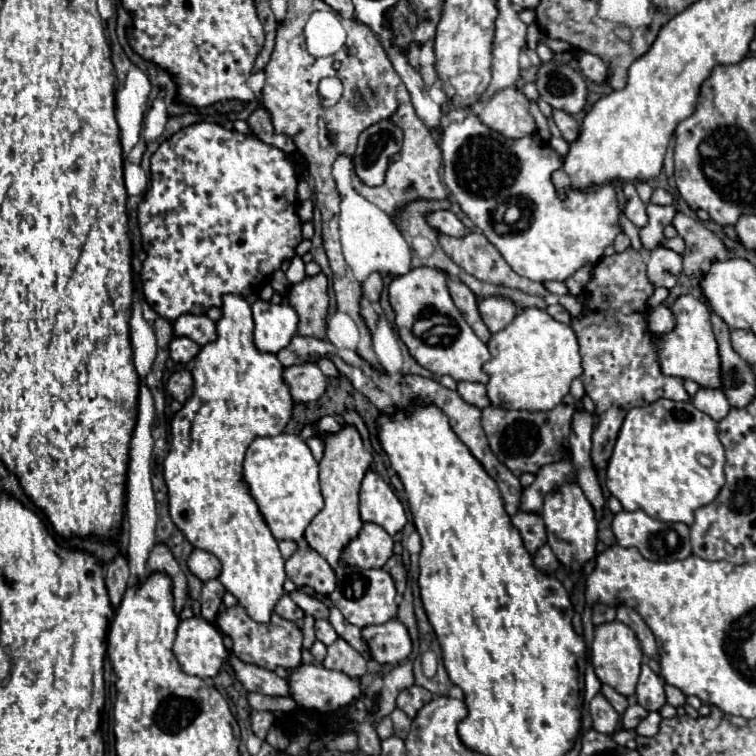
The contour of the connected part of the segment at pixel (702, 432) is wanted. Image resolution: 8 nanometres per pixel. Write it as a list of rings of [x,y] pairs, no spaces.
[[[661,398],[649,406],[641,406],[641,408],[633,408],[627,412],[625,416],[625,422],[619,430],[619,436],[617,436],[617,442],[615,442],[615,448],[613,448],[613,454],[611,454],[611,460],[607,464],[607,488],[611,492],[611,496],[615,496],[621,504],[623,504],[623,510],[627,512],[633,512],[633,510],[643,510],[645,514],[649,514],[651,518],[659,520],[659,522],[683,522],[683,524],[693,524],[695,520],[695,510],[701,508],[701,506],[707,506],[709,502],[713,502],[721,490],[721,486],[725,484],[725,474],[723,474],[723,468],[725,468],[725,452],[723,452],[723,446],[717,438],[717,422],[713,422],[713,418],[701,410],[697,410],[693,406],[693,402],[675,402],[675,400],[667,400],[667,398]]]

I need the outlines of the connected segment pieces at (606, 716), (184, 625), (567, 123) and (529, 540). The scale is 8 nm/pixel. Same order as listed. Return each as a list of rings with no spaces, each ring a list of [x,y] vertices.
[[[601,692],[591,700],[589,712],[591,712],[591,718],[593,718],[593,728],[597,732],[611,736],[617,730],[621,714],[609,704],[609,700]]]
[[[193,616],[179,624],[173,654],[185,674],[215,678],[227,658],[227,648],[213,624]]]
[[[553,110],[553,120],[555,120],[557,128],[561,130],[561,134],[567,142],[575,142],[579,138],[579,124],[573,116],[569,116],[561,110]]]
[[[517,512],[511,518],[513,526],[521,532],[523,544],[529,550],[529,554],[533,556],[545,542],[547,542],[547,534],[545,534],[545,524],[543,518],[539,514],[529,514],[529,512]]]

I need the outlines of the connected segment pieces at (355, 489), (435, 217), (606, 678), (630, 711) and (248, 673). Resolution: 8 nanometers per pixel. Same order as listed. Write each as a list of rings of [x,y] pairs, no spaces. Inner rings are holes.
[[[345,426],[339,434],[329,434],[323,438],[325,442],[325,456],[319,462],[319,480],[321,480],[321,494],[325,500],[325,508],[313,518],[313,522],[305,530],[307,544],[317,550],[327,564],[337,570],[341,564],[341,556],[349,542],[357,538],[363,522],[359,518],[359,488],[365,472],[371,464],[371,454],[365,450],[359,432],[353,426]]]
[[[439,210],[439,212],[431,214],[429,224],[435,226],[441,234],[447,234],[453,238],[463,238],[467,234],[467,228],[463,226],[463,222],[449,210]]]
[[[605,622],[593,628],[593,644],[591,644],[591,658],[595,666],[595,674],[603,684],[613,686],[619,694],[631,696],[635,694],[635,686],[641,672],[641,660],[643,660],[643,648],[637,640],[635,632],[625,626],[623,622]]]
[[[631,704],[631,706],[625,710],[625,714],[623,714],[621,728],[623,728],[623,730],[635,730],[637,724],[639,724],[647,714],[649,714],[649,712],[647,712],[643,706],[639,706],[639,704]]]
[[[231,656],[229,662],[235,670],[235,678],[243,684],[243,688],[247,692],[259,692],[259,694],[267,694],[267,696],[289,696],[287,680],[279,678],[275,672],[253,666],[253,664],[245,664],[245,662],[237,660],[235,656]]]

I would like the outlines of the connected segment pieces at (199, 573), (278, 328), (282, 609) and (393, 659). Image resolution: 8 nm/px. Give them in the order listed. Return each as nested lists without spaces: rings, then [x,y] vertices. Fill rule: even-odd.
[[[193,550],[193,554],[189,556],[189,570],[199,580],[207,582],[221,574],[221,562],[219,562],[219,558],[215,558],[213,554],[209,554],[205,550]]]
[[[257,300],[253,306],[255,346],[261,352],[277,354],[297,334],[297,312],[291,304],[271,304]]]
[[[283,594],[281,598],[279,598],[279,602],[277,602],[277,606],[275,606],[275,612],[281,616],[281,618],[285,618],[285,620],[303,620],[303,616],[305,616],[305,612],[291,600],[291,596],[289,594]]]
[[[389,620],[381,626],[367,626],[363,630],[369,642],[369,654],[381,664],[399,664],[411,654],[411,638],[403,622]]]

